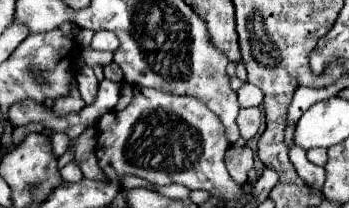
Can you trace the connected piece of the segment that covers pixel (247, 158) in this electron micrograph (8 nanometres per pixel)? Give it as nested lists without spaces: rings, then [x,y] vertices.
[[[231,146],[225,154],[225,166],[231,174],[231,178],[239,184],[247,182],[247,172],[253,168],[255,156],[249,146]]]

